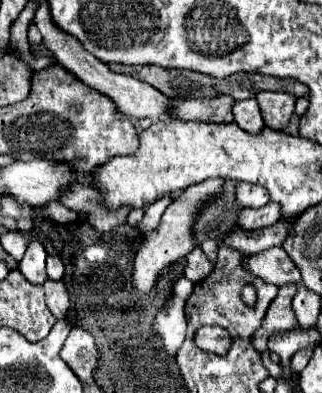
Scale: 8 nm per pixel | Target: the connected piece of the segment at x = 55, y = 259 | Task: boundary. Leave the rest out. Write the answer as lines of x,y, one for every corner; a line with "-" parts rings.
47,256
47,274
53,280
61,280
65,274
65,266
59,256

